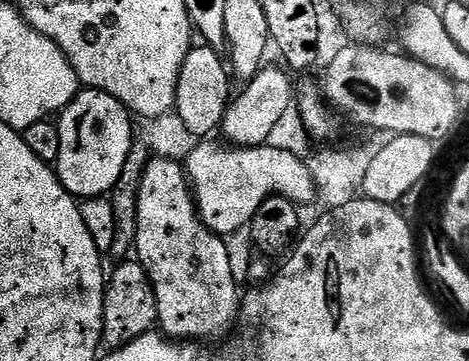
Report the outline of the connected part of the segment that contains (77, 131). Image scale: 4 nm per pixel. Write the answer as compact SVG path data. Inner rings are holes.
M83 88L69 102L69 106L58 113L57 123L61 134L61 154L53 167L65 190L76 198L106 197L111 187L121 178L121 170L125 170L125 158L129 158L133 147L131 140L132 113L126 106L111 96L108 92L102 92L96 88Z

